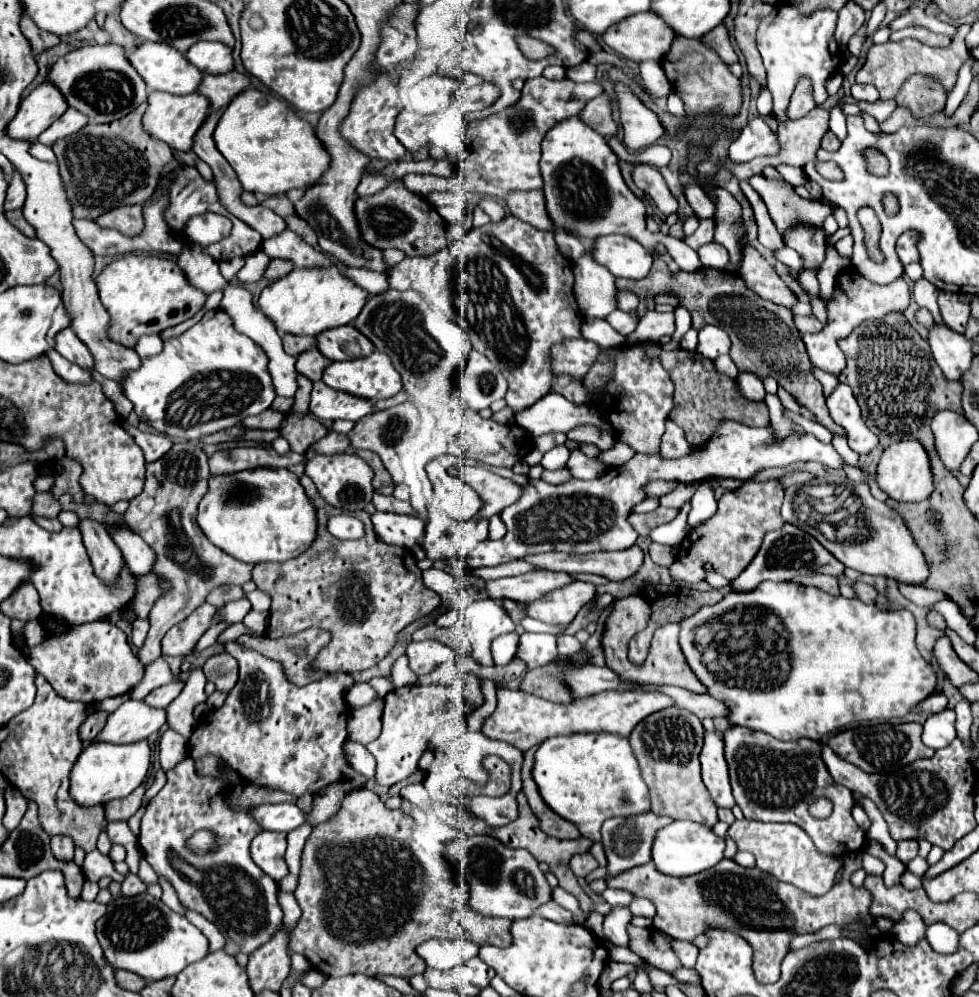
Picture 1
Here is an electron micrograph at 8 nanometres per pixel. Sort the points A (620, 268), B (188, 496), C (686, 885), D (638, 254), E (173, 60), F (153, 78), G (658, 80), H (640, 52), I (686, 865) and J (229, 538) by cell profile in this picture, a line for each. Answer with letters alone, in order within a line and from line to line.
A D
B
C
E F
G
H
I
J

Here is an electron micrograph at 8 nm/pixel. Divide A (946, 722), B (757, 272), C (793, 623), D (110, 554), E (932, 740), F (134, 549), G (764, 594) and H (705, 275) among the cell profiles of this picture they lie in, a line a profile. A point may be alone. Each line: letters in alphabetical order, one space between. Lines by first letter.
A E
B
C G
D
F
H

